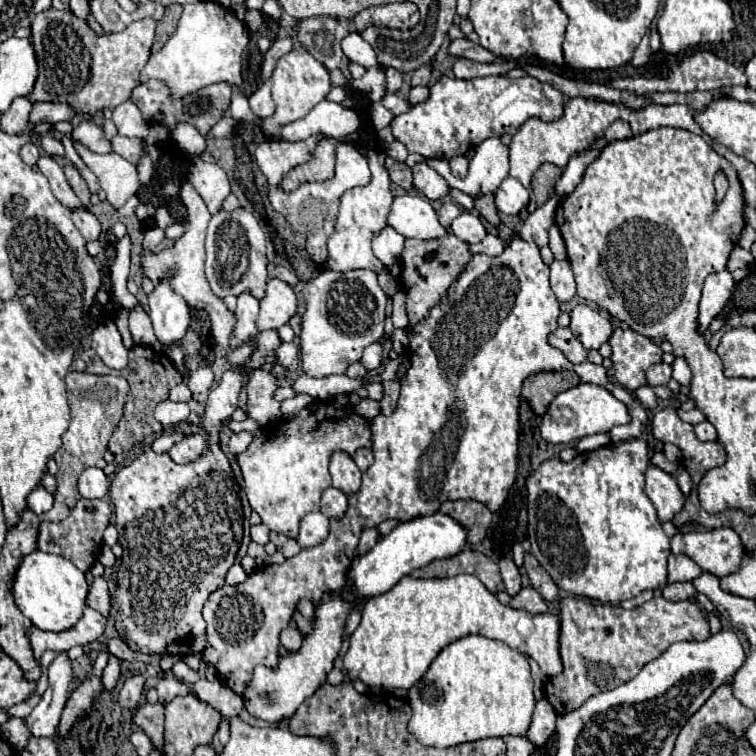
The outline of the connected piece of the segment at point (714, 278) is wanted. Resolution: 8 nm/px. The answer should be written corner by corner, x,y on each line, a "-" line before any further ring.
718,272
706,278
704,288
702,288
702,298
700,298
700,314
698,314
698,332
704,334
708,324
722,312
726,302
736,288
736,283
732,280
730,272

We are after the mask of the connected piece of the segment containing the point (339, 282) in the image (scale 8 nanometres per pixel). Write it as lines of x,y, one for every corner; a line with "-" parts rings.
324,270
304,284
306,312
302,316
300,356
302,370
312,378
344,374
344,370
362,358
366,346
384,334
386,294
378,286
372,270
350,270
344,274

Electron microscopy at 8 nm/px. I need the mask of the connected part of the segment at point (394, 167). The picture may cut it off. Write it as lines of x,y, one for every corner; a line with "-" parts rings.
386,158
384,166
386,166
388,176
390,176
390,180
394,184
398,184
400,188
404,188
406,192
412,190
412,172
410,172
410,168
404,162
398,162
394,158

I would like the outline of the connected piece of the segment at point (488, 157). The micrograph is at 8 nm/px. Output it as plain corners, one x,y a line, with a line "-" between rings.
500,138
484,140
476,148
476,156
470,160
470,170
464,180
452,175
447,160
432,158
427,159
426,164
444,176
452,188
478,198
484,194
494,194
494,190
498,190
502,180
508,176
508,148
500,142

